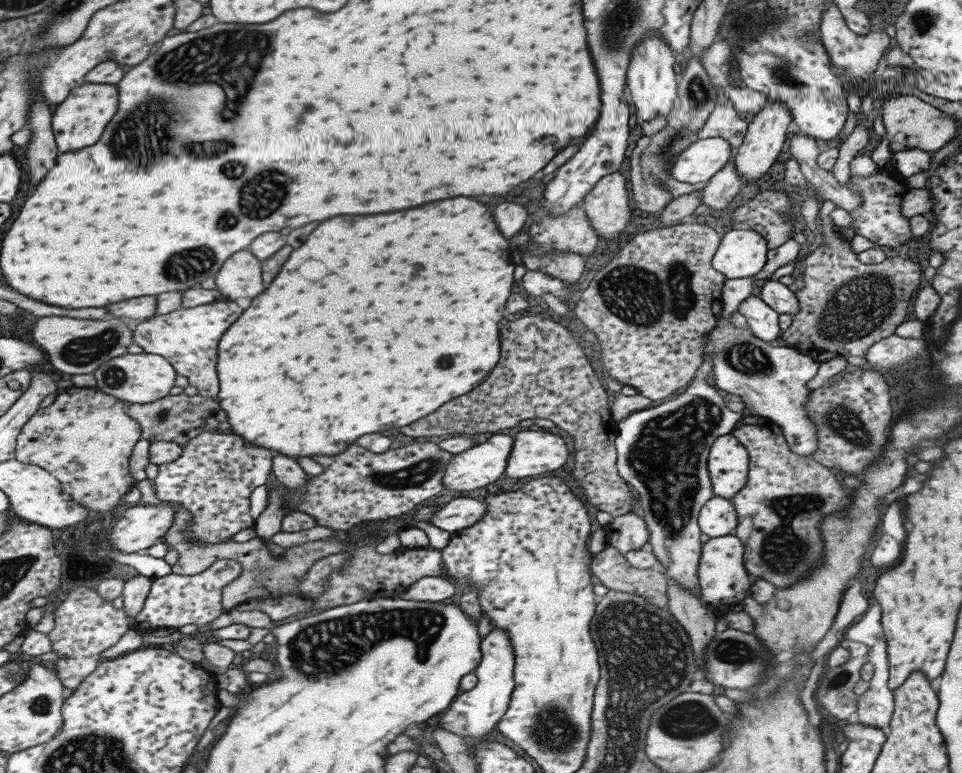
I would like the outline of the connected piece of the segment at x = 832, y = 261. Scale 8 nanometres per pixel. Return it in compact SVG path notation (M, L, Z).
M830 200L821 202L819 211L819 232L822 240L815 242L819 246L813 252L805 254L803 260L803 272L801 282L803 288L796 289L794 295L798 300L799 310L791 317L791 324L780 332L779 338L787 347L812 358L816 362L824 363L835 357L861 356L878 340L894 334L896 326L907 320L907 306L911 296L918 290L919 268L914 262L904 258L885 257L877 264L863 264L857 260L856 254L852 253L849 244L840 239L835 224L831 222L829 213L836 206Z

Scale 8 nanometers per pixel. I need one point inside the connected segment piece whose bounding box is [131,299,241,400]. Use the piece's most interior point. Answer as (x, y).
(187, 337)

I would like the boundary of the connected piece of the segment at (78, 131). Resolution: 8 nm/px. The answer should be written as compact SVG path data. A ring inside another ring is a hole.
M84 82L81 86L71 89L63 102L52 109L50 115L57 150L69 152L95 144L117 110L117 93L117 85L107 83Z

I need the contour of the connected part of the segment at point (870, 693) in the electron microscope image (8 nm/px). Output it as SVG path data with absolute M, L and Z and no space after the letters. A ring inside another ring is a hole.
M879 638L868 647L866 662L873 667L872 677L868 680L868 689L858 695L852 720L859 724L875 728L888 726L893 712L892 692L888 689L888 662L885 642Z

